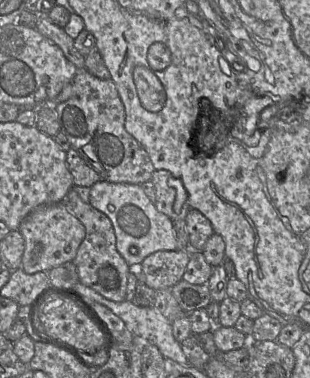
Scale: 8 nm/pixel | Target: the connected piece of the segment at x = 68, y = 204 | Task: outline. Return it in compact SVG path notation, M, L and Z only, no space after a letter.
M73 189L65 195L60 203L69 213L73 214L85 228L85 237L72 261L76 266L79 282L90 287L108 300L114 302L126 300L130 267L117 251L115 232L110 219L89 203L85 203Z

